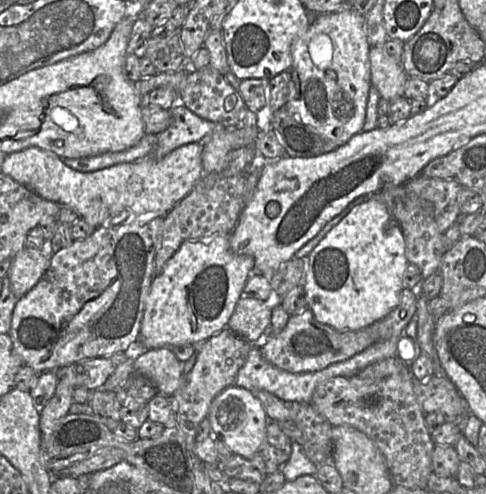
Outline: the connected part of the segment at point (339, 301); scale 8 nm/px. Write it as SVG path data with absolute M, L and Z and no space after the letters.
M367 195L367 199L354 206L317 244L309 254L309 264L305 272L305 295L307 307L311 309L314 317L320 323L326 324L339 331L358 331L388 315L400 303L403 287L403 278L408 259L406 257L406 245L401 228L389 211L386 204L376 195Z

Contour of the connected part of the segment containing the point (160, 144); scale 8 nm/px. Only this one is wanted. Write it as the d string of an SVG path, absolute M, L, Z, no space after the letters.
M179 99L169 111L171 122L167 129L157 135L157 144L151 154L158 158L182 145L200 142L216 126L223 126L201 118L183 105Z

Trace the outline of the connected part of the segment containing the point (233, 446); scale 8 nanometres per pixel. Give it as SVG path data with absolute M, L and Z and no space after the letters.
M235 384L228 386L213 399L207 417L211 423L212 434L221 439L233 454L251 459L261 453L268 416L262 402L253 392Z

